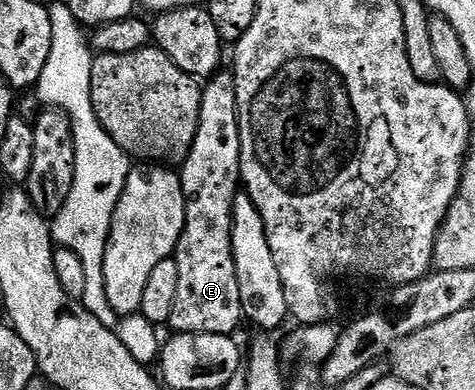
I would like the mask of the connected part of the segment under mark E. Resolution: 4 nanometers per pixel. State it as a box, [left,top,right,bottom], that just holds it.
[169,71,244,335]

